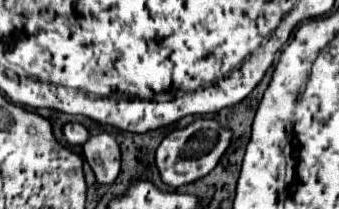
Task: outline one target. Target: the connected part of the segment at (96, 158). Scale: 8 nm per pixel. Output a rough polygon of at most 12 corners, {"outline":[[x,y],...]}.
{"outline":[[109,134],[91,136],[83,154],[99,184],[119,176],[121,154]]}

